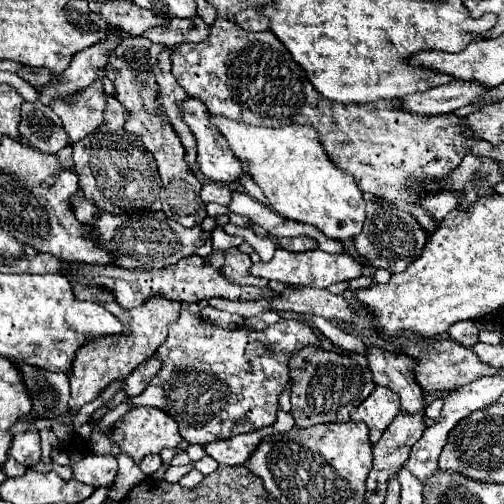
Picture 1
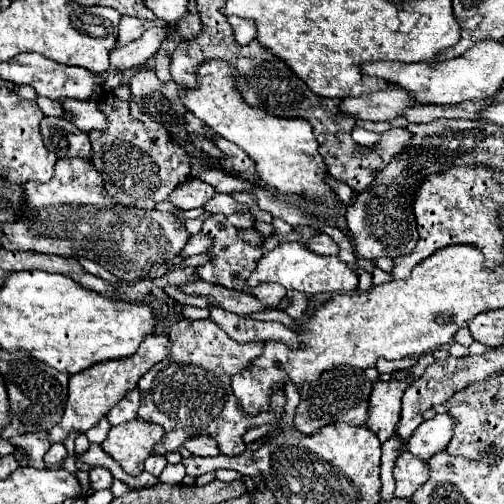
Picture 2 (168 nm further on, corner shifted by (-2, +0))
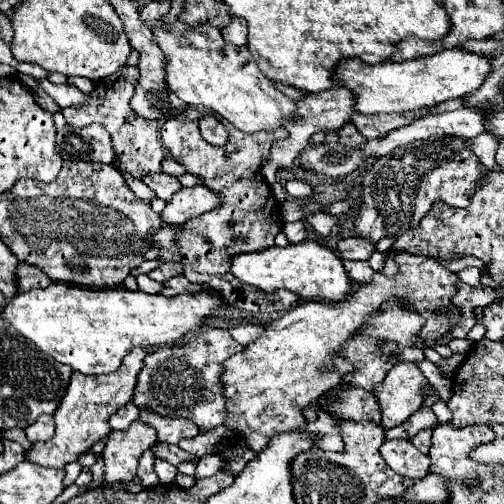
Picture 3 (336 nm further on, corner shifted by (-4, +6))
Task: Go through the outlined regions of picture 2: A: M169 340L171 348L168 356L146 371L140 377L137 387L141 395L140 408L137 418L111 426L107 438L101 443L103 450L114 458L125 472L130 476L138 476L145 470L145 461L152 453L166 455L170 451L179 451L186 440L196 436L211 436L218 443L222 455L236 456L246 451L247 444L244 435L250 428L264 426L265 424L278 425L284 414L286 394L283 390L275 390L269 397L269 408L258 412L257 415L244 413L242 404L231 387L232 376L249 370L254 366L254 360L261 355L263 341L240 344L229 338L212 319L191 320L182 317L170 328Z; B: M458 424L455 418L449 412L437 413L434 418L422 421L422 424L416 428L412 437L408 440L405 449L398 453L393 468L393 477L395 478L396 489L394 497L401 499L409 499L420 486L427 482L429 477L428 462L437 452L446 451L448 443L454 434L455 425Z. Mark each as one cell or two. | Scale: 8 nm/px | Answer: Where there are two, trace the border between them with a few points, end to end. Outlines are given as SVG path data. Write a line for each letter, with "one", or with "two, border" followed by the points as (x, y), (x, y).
A: two, border (137, 417), (146, 422), (158, 423), (165, 430), (163, 437), (154, 446), (155, 452)
B: two, border (405, 449), (416, 456), (427, 463)

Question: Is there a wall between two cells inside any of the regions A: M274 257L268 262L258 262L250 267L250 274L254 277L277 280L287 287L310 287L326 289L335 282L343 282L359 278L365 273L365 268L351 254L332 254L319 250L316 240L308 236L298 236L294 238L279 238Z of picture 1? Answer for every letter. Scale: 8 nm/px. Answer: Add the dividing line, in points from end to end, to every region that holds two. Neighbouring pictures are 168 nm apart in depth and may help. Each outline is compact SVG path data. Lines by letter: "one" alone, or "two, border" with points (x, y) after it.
A: two, border (278, 246), (296, 252), (318, 249)

